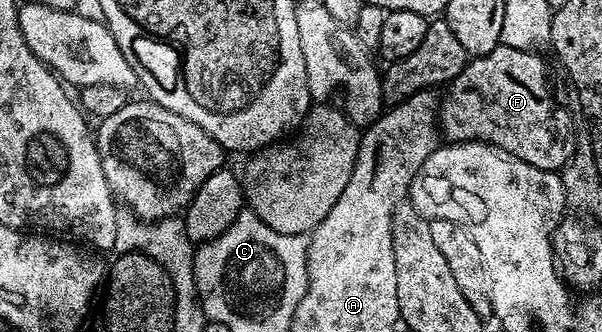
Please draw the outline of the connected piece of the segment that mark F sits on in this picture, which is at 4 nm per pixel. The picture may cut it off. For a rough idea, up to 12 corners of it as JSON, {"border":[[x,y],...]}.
{"border":[[536,51],[472,57],[439,104],[449,142],[544,172],[575,151]]}

